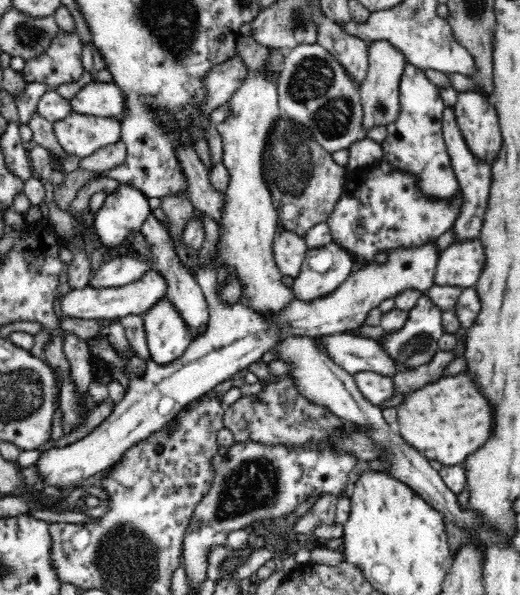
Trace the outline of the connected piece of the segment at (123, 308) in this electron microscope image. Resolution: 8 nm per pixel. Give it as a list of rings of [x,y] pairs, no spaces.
[[[152,267],[140,279],[120,287],[96,289],[88,285],[84,289],[70,290],[60,301],[62,313],[80,319],[110,319],[120,321],[127,315],[142,315],[156,302],[159,302],[167,292],[167,281],[161,273]]]

